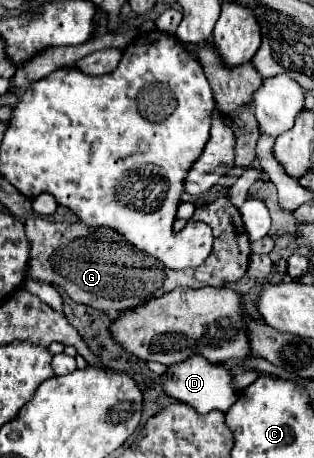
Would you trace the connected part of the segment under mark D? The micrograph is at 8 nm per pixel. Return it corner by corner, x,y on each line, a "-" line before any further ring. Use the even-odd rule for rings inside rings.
193,354
183,364
171,364
161,378
161,386
169,398
191,406
199,414
207,414
211,410
227,412
237,402
239,396
237,396
237,390
233,388
231,380
233,380
233,374
225,364
213,364
213,362
207,362
199,354

